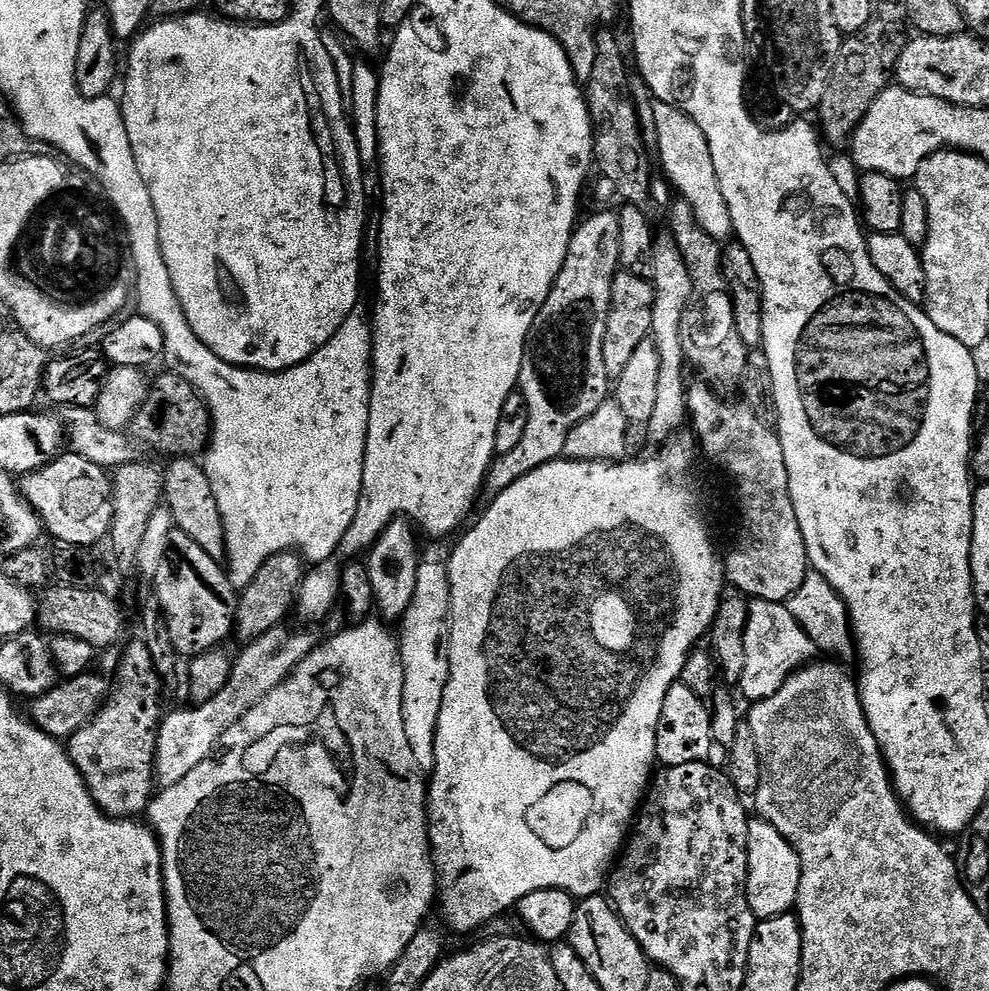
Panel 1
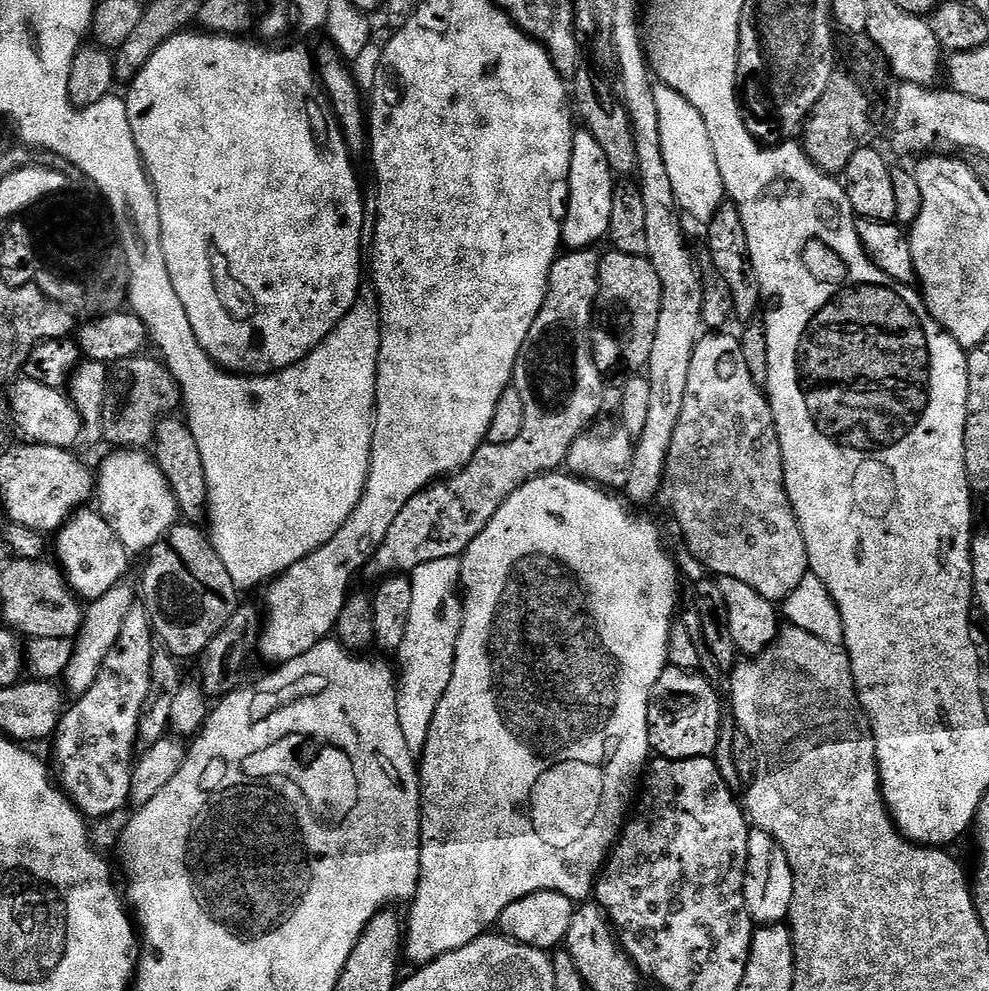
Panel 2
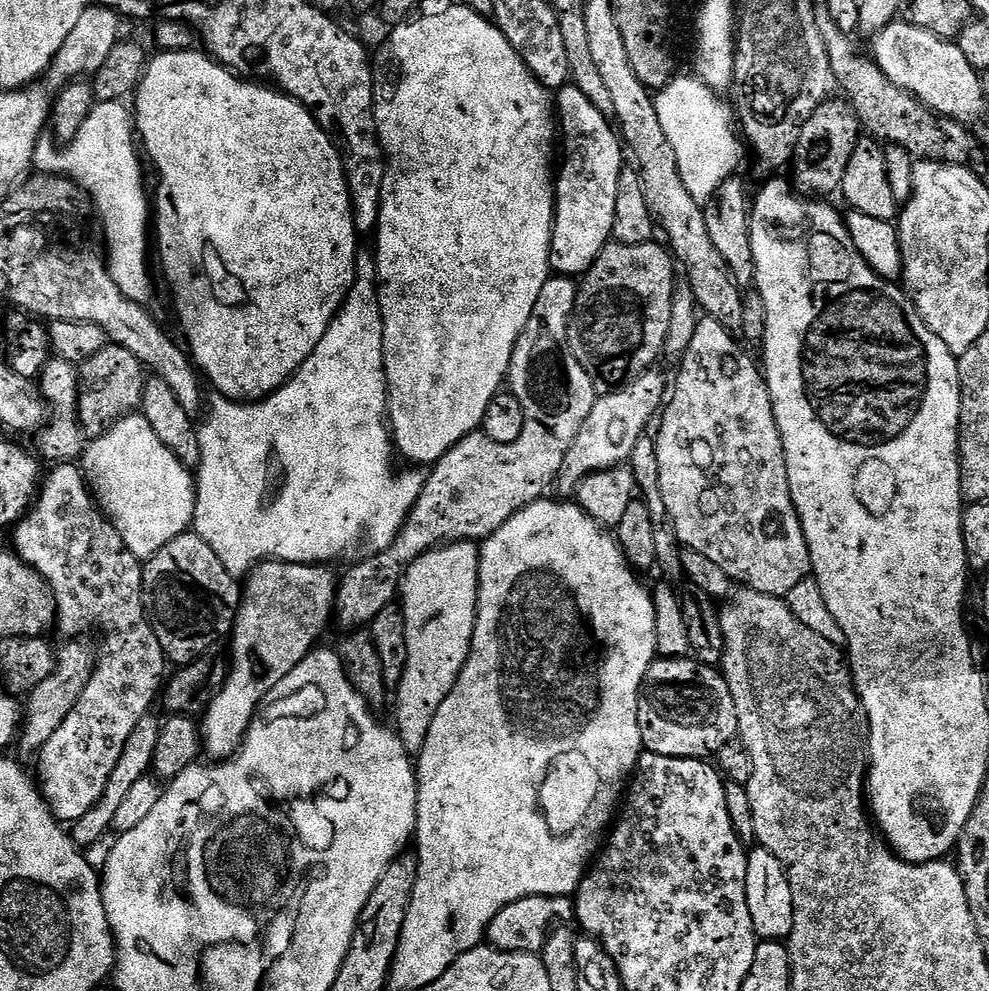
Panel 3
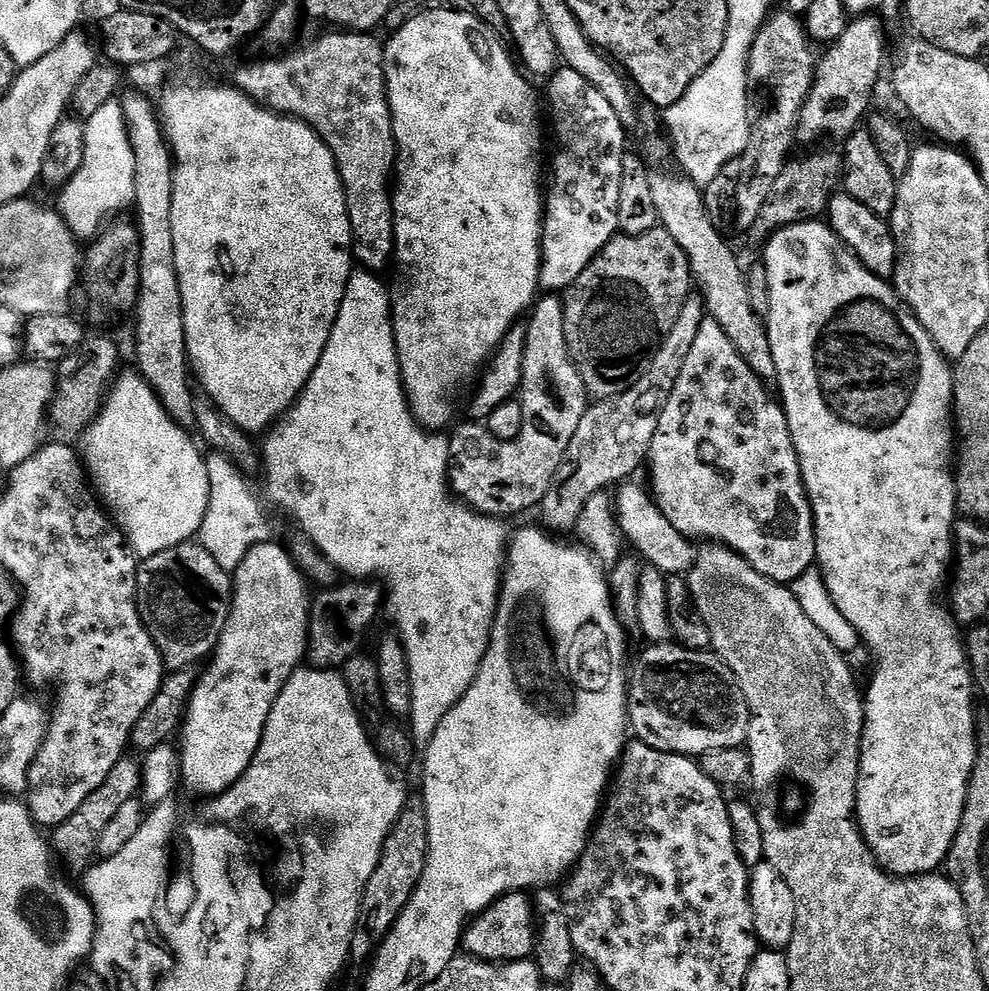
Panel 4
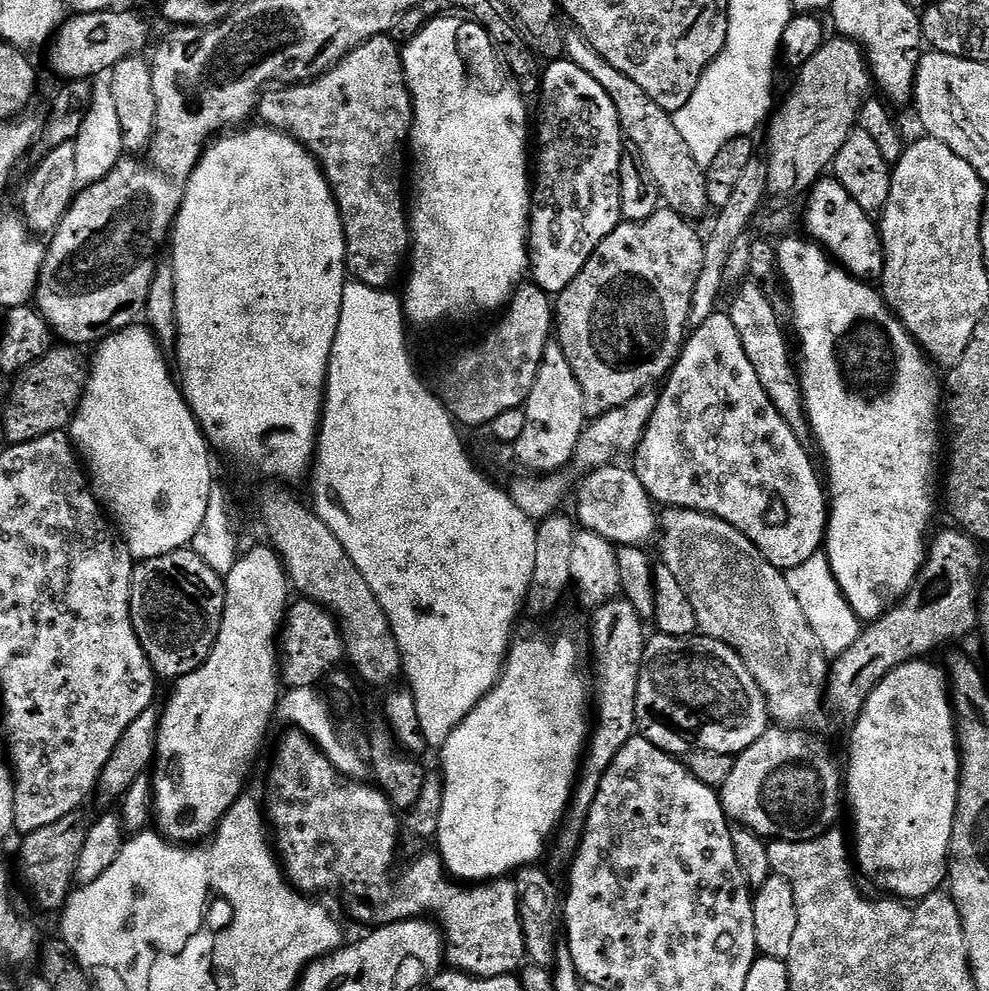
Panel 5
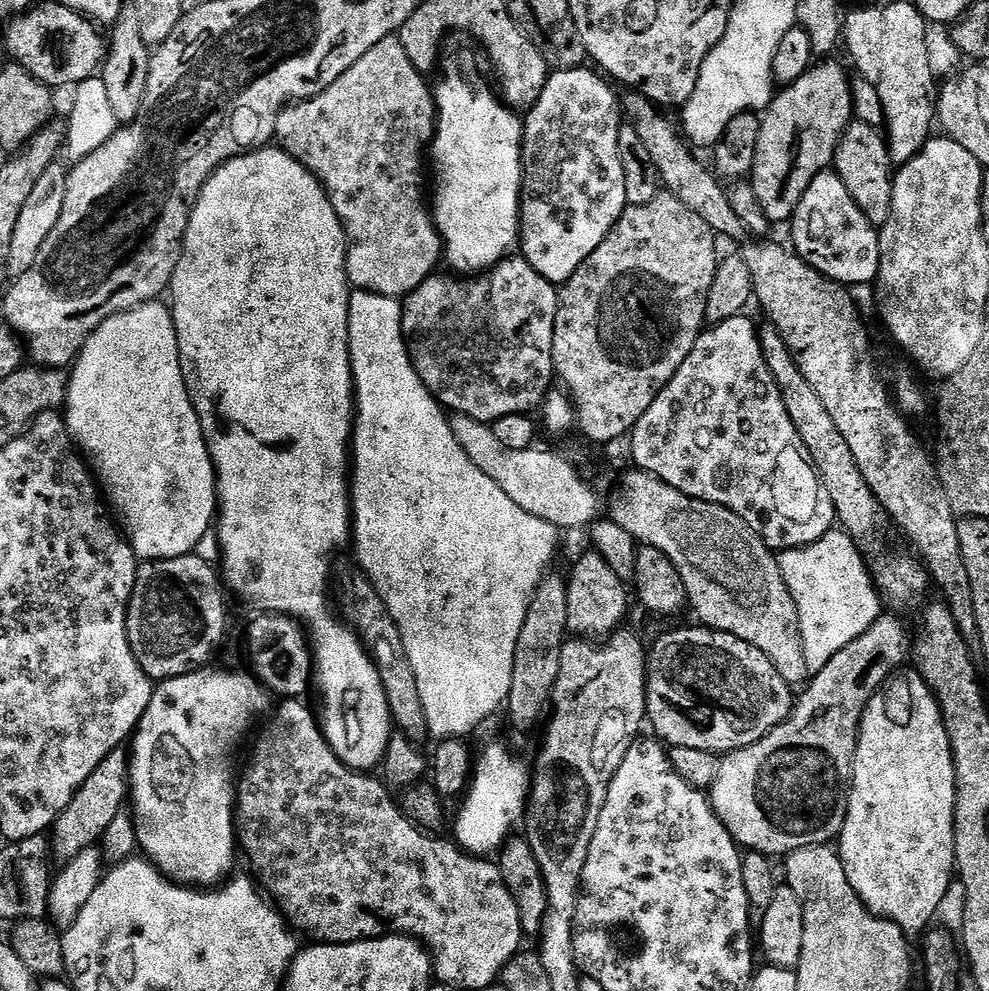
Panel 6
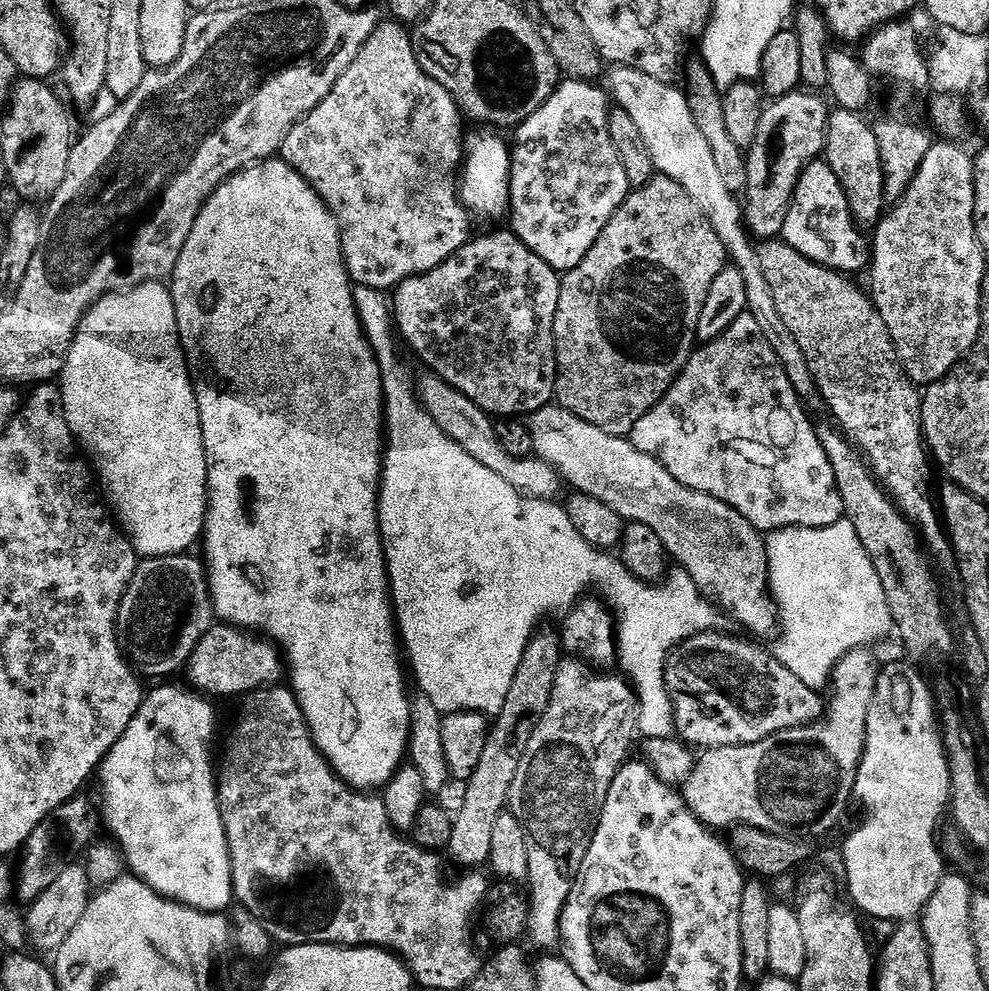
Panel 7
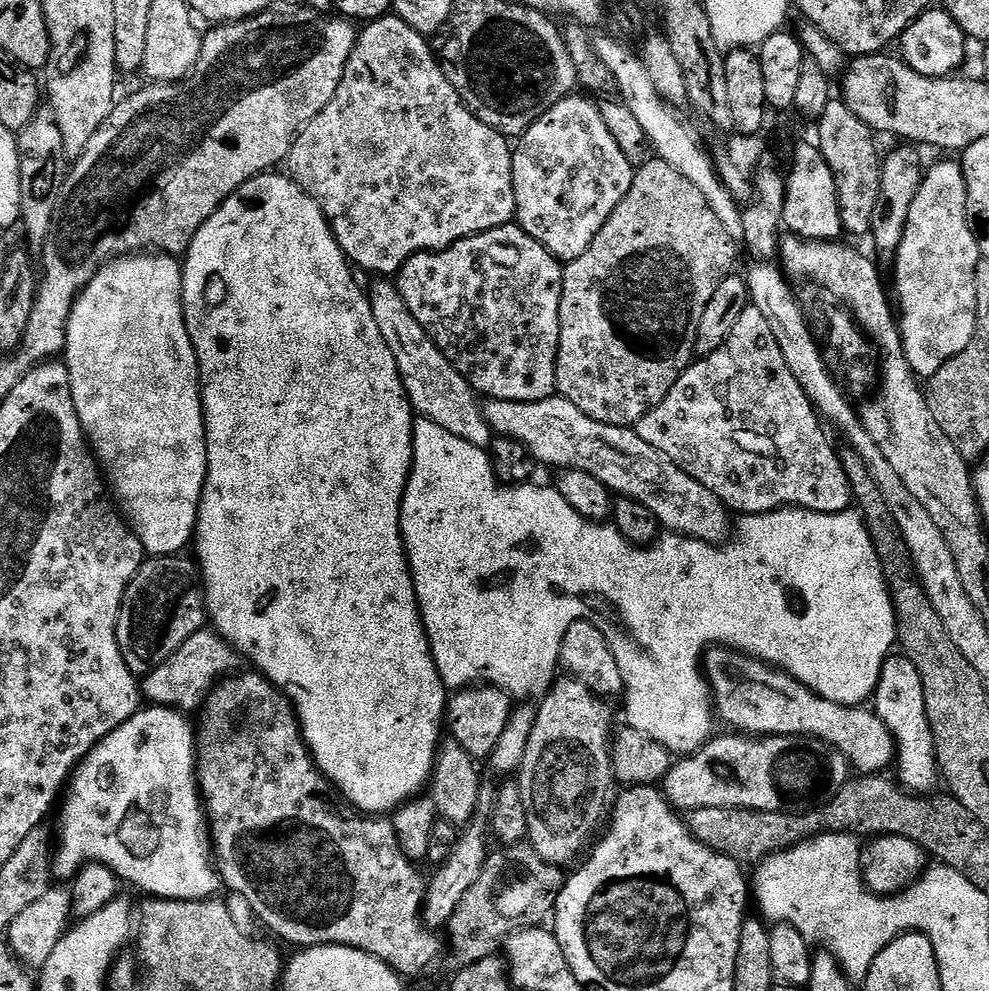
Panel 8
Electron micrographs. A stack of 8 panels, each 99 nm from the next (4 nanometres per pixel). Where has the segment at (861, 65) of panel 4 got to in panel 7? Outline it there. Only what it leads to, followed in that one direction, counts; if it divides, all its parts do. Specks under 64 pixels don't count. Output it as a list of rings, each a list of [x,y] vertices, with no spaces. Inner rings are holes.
[[[797,90],[773,99],[765,107],[762,122],[758,122],[758,138],[754,138],[752,147],[746,152],[748,201],[745,199],[742,204],[744,224],[757,241],[783,237],[786,214],[790,210],[798,178],[802,178],[802,170],[806,170],[810,162],[821,159],[824,154],[830,111],[827,103],[829,101],[819,91]]]

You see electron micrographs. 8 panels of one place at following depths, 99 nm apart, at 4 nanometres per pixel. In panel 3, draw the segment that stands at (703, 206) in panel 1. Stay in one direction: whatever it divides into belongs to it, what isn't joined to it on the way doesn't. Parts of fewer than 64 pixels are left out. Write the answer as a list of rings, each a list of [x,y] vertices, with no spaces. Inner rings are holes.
[[[699,78],[680,79],[673,79],[655,93],[658,122],[662,122],[662,130],[666,130],[670,146],[674,146],[674,158],[678,158],[678,168],[686,188],[703,206],[726,178],[737,175],[742,140],[734,123],[733,109],[729,105],[727,108],[713,89]]]

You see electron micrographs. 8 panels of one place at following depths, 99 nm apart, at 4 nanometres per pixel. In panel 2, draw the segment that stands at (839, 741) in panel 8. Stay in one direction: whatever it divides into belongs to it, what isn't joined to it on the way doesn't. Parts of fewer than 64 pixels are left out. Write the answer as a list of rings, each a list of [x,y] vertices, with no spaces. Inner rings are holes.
[[[671,666],[664,669],[662,678],[658,678],[658,682],[654,686],[654,690],[652,691],[652,701],[650,702],[650,706],[648,707],[648,742],[651,751],[655,753],[657,757],[666,760],[693,760],[694,758],[698,758],[699,756],[711,757],[713,753],[715,753],[718,742],[720,741],[720,729],[725,723],[724,710],[726,714],[725,705],[724,708],[722,705],[720,705],[720,696],[718,693],[716,693],[716,689],[718,689],[717,685],[709,681],[704,675],[701,675],[699,671],[687,672],[686,670],[682,670],[681,668],[673,668]]]

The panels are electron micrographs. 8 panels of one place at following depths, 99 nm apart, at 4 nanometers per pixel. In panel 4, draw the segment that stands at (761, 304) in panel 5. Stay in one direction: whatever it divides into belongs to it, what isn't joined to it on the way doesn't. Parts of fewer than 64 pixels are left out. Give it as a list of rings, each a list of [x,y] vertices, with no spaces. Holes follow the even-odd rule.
[[[656,170],[652,172],[650,178],[654,206],[658,206],[659,227],[665,228],[674,238],[674,242],[682,246],[690,262],[695,287],[704,297],[707,315],[716,320],[718,326],[722,326],[722,330],[726,330],[726,338],[734,342],[738,354],[742,354],[746,366],[754,370],[759,380],[775,381],[774,350],[770,350],[770,338],[765,321],[750,304],[745,265],[740,265],[739,258],[724,241],[725,233],[716,228],[714,222],[710,222],[710,214],[706,214],[706,202],[701,185],[695,184],[679,171],[676,172]]]

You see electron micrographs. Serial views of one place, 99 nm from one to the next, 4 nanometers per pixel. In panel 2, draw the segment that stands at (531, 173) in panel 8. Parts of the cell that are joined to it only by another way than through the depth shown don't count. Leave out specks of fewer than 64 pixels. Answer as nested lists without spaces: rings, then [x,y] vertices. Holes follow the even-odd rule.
[[[586,130],[577,131],[572,137],[568,209],[562,221],[562,244],[565,249],[588,250],[607,237],[616,186],[610,158],[606,158],[606,150],[602,150],[598,138]]]

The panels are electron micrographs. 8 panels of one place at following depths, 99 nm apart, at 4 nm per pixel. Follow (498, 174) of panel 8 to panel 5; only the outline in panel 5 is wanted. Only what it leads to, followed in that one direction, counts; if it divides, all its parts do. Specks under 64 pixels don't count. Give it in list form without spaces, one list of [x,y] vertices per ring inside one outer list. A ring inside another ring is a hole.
[[[391,35],[375,36],[364,44],[359,44],[348,55],[336,63],[331,72],[325,72],[317,80],[310,80],[307,84],[294,84],[291,86],[280,86],[275,90],[268,90],[261,95],[258,105],[258,116],[261,116],[263,123],[269,128],[278,132],[284,132],[294,137],[302,147],[307,148],[315,156],[321,168],[324,169],[324,176],[328,185],[332,188],[332,196],[340,207],[340,217],[344,223],[344,237],[346,238],[346,268],[351,279],[361,280],[366,286],[387,289],[388,284],[400,272],[400,263],[407,261],[410,256],[410,216],[406,211],[406,184],[400,181],[400,167],[406,164],[406,145],[408,133],[412,131],[412,95],[408,92],[408,83],[404,81],[404,63],[400,60],[402,51],[401,45]]]

